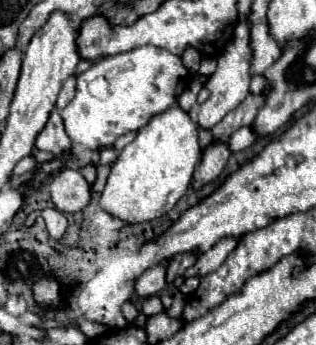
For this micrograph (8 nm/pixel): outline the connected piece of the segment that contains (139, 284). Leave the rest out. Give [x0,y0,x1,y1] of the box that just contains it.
[134,262,166,298]

